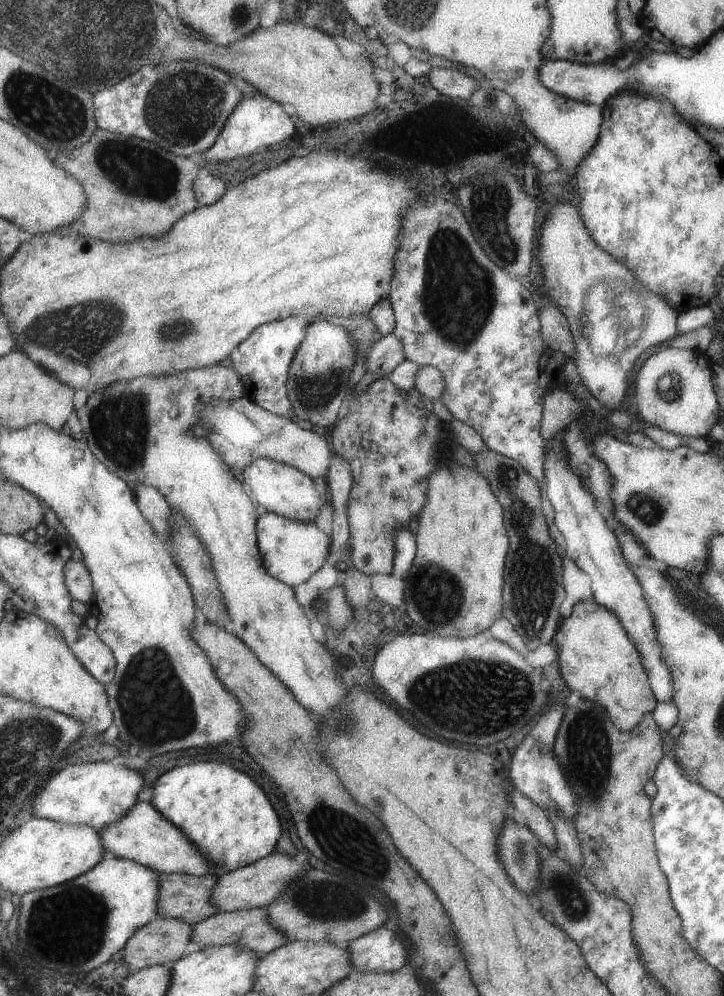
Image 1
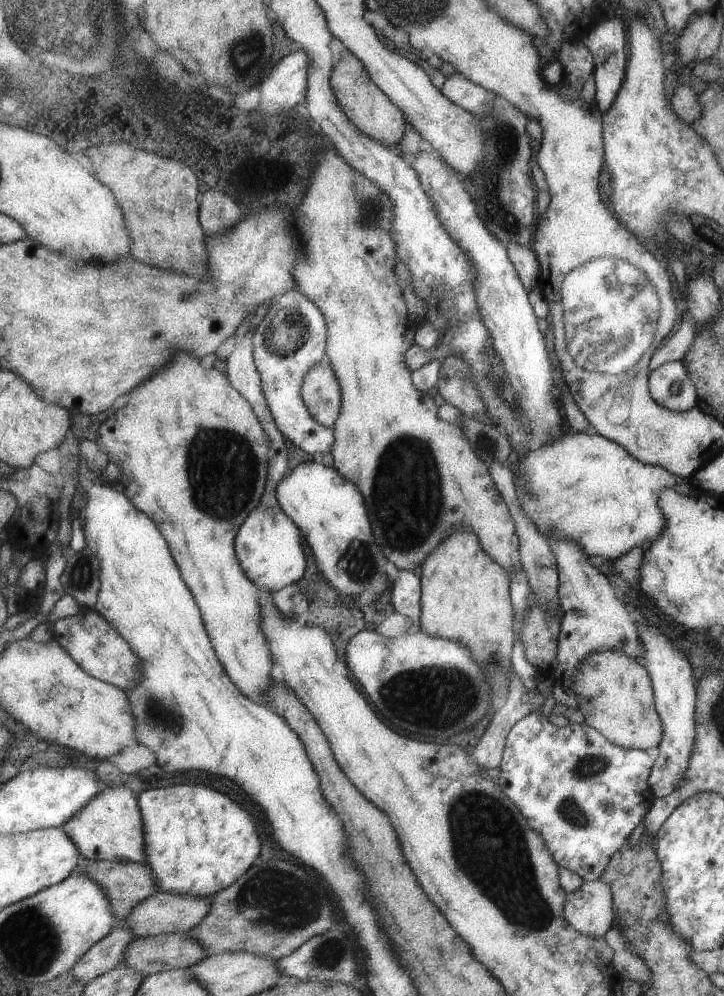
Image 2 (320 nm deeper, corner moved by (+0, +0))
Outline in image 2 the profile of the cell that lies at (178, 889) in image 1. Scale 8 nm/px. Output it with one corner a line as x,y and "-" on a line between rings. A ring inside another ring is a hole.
81,859
79,868
77,868
78,874
85,874
92,877
95,882
101,883
105,892
107,892
110,898
111,908
116,916
120,925
123,920
130,917
130,912
134,911
134,906
149,898
152,894
158,893
158,880
154,877
154,872
147,866
147,864
141,864
131,862
129,860
125,862
117,861
89,861

